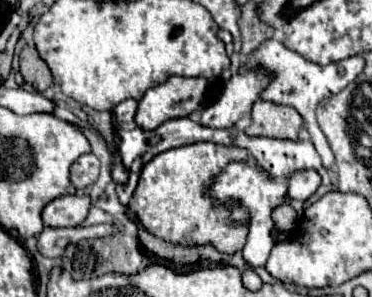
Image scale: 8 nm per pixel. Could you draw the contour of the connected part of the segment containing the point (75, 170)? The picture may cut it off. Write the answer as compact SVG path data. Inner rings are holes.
M88 153L78 157L72 167L70 167L70 183L76 189L86 189L92 187L98 179L98 171L100 171L100 161L96 155Z

